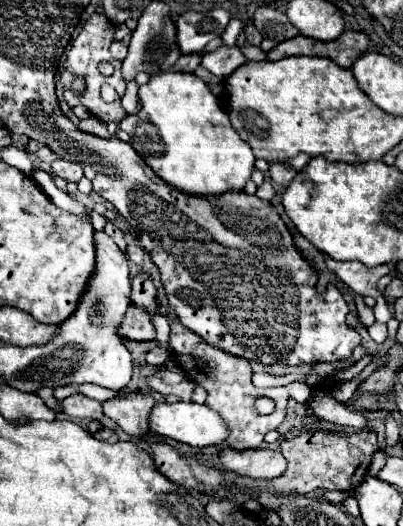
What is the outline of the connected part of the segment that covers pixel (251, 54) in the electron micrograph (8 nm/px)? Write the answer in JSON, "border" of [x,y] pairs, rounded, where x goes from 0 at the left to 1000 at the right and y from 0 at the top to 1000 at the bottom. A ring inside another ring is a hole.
{"border":[[[603,80],[593,87],[598,87],[598,99],[603,99],[613,114],[648,116],[660,112],[663,101],[640,87],[603,84]]]}

